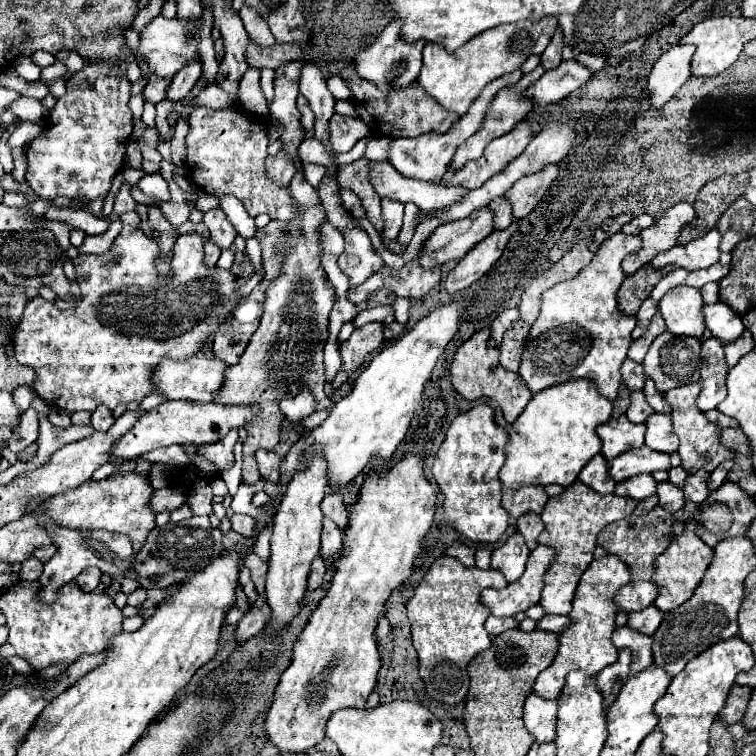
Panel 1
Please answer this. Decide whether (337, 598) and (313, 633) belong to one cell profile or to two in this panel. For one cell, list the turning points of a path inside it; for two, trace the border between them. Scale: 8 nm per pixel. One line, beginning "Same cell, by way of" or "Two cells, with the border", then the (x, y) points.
Same cell, by way of (326, 619)

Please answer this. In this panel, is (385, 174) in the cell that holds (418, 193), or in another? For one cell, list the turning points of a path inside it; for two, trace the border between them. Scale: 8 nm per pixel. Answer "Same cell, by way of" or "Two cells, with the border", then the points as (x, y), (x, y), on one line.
Same cell, by way of (402, 187)

